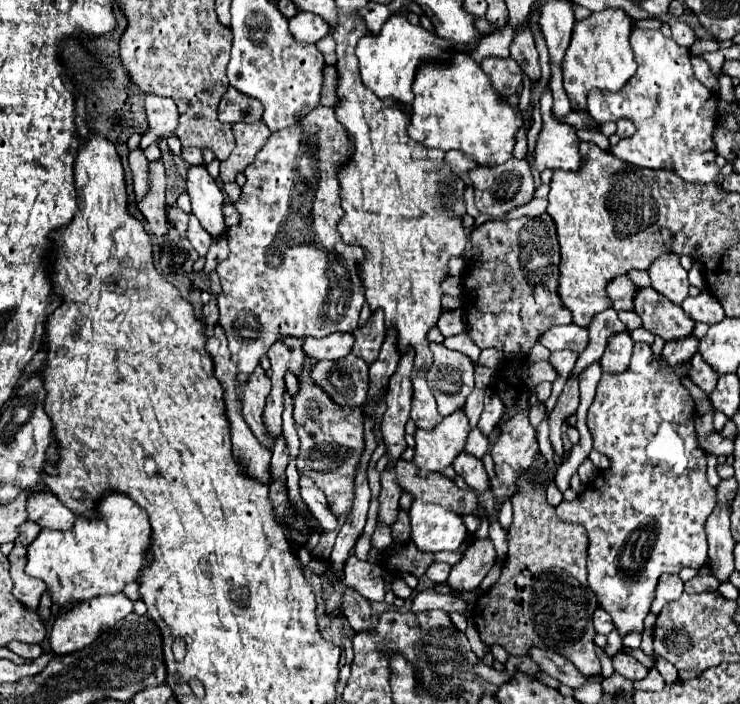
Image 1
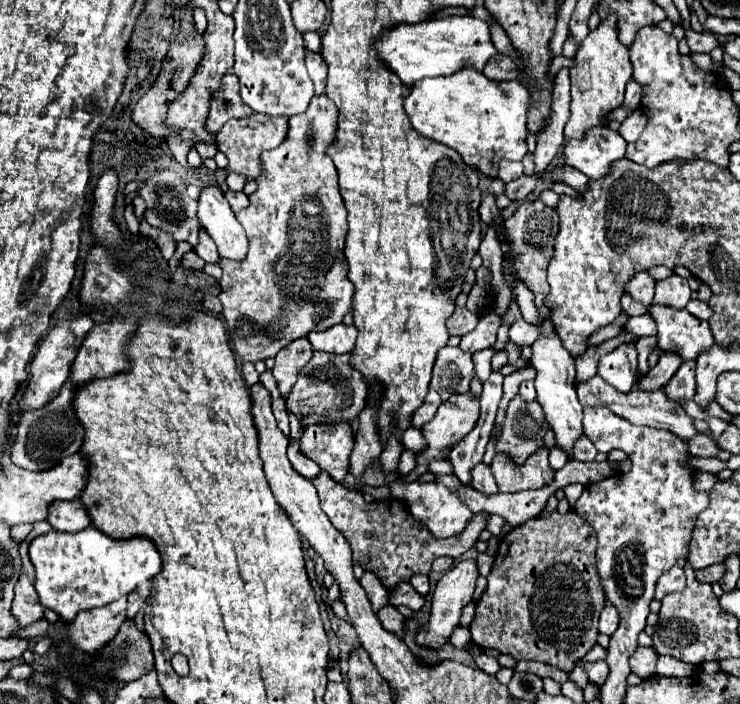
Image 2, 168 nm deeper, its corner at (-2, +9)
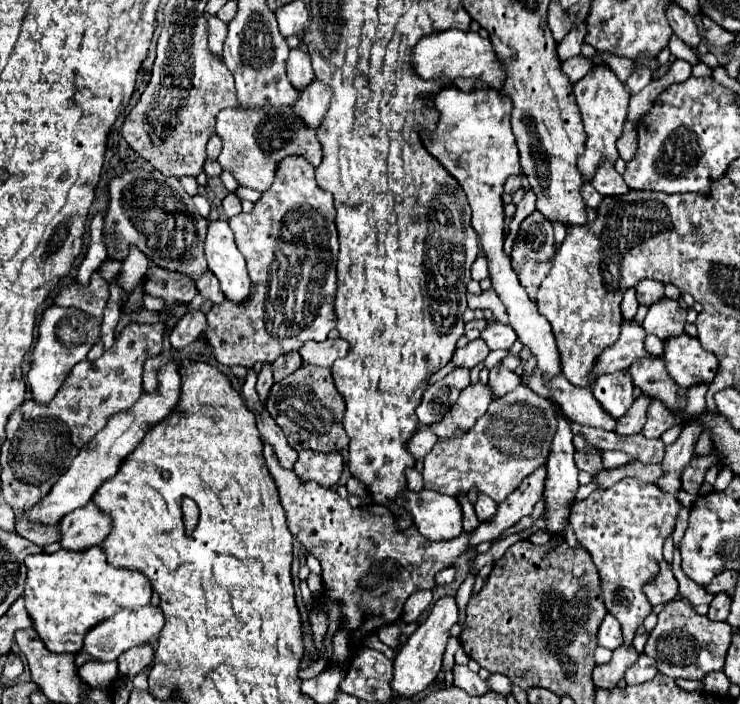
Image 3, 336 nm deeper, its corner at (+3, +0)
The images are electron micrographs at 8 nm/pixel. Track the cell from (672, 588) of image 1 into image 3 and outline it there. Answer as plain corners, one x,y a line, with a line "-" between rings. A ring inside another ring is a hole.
666,560
660,562
658,576
652,582
648,582
648,586
644,586
644,594
652,606
670,602
678,594
678,582
676,582
676,578
670,570
670,564

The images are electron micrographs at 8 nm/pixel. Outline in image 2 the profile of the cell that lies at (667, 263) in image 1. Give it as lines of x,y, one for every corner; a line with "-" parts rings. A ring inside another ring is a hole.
671,275
671,277
663,279
663,281
657,281
657,285
655,285
653,303
683,309
689,299
691,299
689,283
687,283
687,279
679,277
679,275

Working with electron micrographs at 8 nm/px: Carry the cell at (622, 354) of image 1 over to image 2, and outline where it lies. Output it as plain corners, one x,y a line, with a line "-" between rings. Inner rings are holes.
621,345
621,349
615,349
613,353
607,353
599,361
597,371
609,385
613,385
617,391
629,393
635,373
637,373
637,349
635,345

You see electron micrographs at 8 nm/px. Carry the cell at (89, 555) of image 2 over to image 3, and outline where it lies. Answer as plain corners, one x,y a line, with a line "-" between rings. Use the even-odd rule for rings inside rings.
92,546
84,552
58,550
54,554
34,554
26,558
26,568
26,610
44,646
56,654
80,652
84,634
90,628
122,608
138,608
148,604
152,596
152,586
144,574
110,566
100,546

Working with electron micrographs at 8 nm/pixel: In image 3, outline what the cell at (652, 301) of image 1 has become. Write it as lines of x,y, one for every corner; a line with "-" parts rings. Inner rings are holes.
680,334
664,342
666,370
676,384
684,388
712,384
712,378
716,376
718,370
718,358
712,352
704,350
696,338

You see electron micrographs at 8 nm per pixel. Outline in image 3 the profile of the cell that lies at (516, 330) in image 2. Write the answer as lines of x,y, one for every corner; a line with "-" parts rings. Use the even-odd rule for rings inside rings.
490,320
488,326
482,330
480,338
486,342
486,346
490,350
498,350
498,348
510,348
516,340
516,332
512,330
512,326
504,326
496,320

